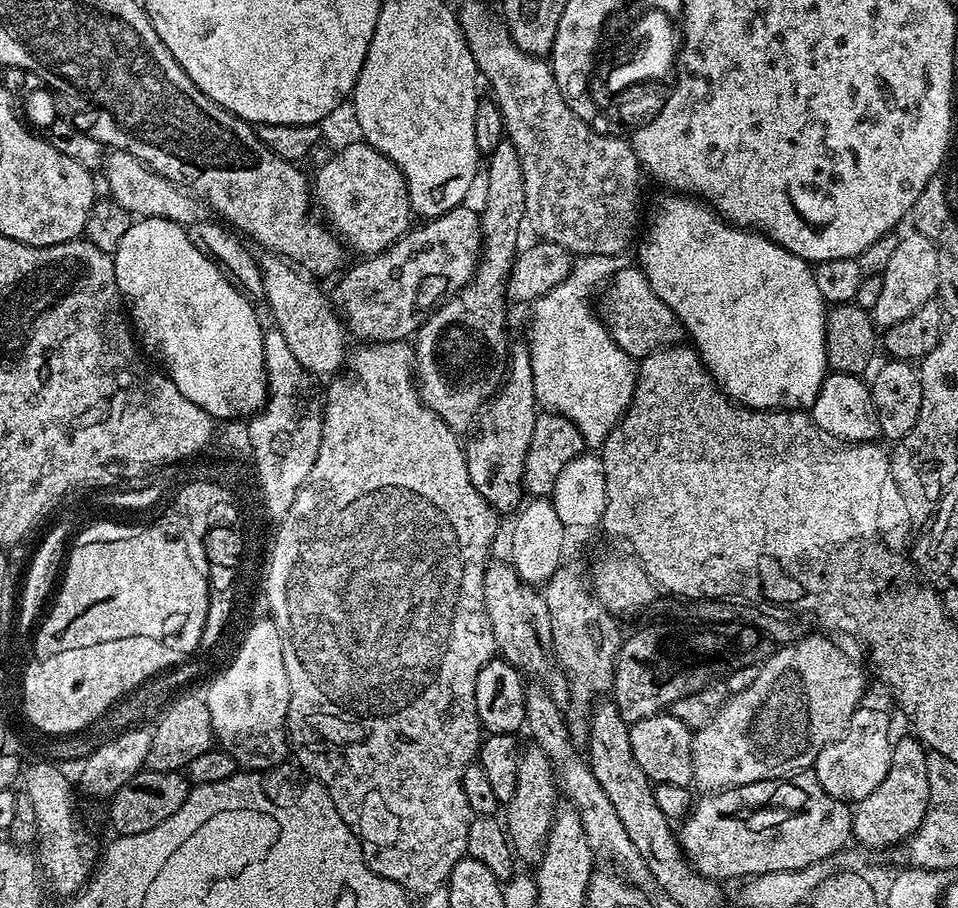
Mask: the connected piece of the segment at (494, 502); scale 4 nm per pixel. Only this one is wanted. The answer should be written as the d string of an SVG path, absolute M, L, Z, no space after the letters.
M513 343L504 382L495 396L484 405L474 428L476 437L466 444L470 482L474 482L478 494L482 494L484 501L497 514L515 513L525 499L524 467L537 415L532 354L527 343Z

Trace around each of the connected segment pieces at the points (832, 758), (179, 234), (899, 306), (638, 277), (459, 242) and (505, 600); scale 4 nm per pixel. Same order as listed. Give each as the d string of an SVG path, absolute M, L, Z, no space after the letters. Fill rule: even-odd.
M864 704L851 716L844 735L819 752L812 768L819 784L832 797L845 802L858 802L872 793L885 778L889 772L891 757L889 716L878 708L870 708Z
M157 216L137 219L118 243L112 261L116 285L126 305L131 327L142 344L144 339L145 349L160 352L163 367L174 386L178 386L194 406L206 410L206 414L220 422L251 418L260 412L268 399L269 385L263 354L265 329L260 329L260 320L252 309L255 308L253 301L244 297L225 278L222 270L190 242L187 227Z
M909 234L901 235L890 262L886 263L882 275L882 290L878 294L878 302L871 308L872 321L877 329L883 330L894 326L894 322L902 322L902 318L910 318L914 310L926 306L936 296L938 286L938 248L930 238Z
M622 266L616 271L610 283L603 289L598 300L598 312L608 332L634 358L643 358L660 348L670 348L681 343L686 333L684 323L654 294L650 282L639 267ZM604 295L604 297L602 297Z
M461 206L441 216L425 219L421 223L424 224L421 228L413 227L386 251L361 259L361 264L354 265L352 269L349 267L335 281L336 289L330 292L332 306L351 335L353 332L360 342L374 344L415 337L417 330L424 325L430 313L441 308L447 300L452 299L472 281L476 267L480 264L482 237L477 209L468 207Z
M493 559L484 571L484 601L496 639L496 651L522 674L544 672L553 659L550 613L539 587L520 579L511 563Z

